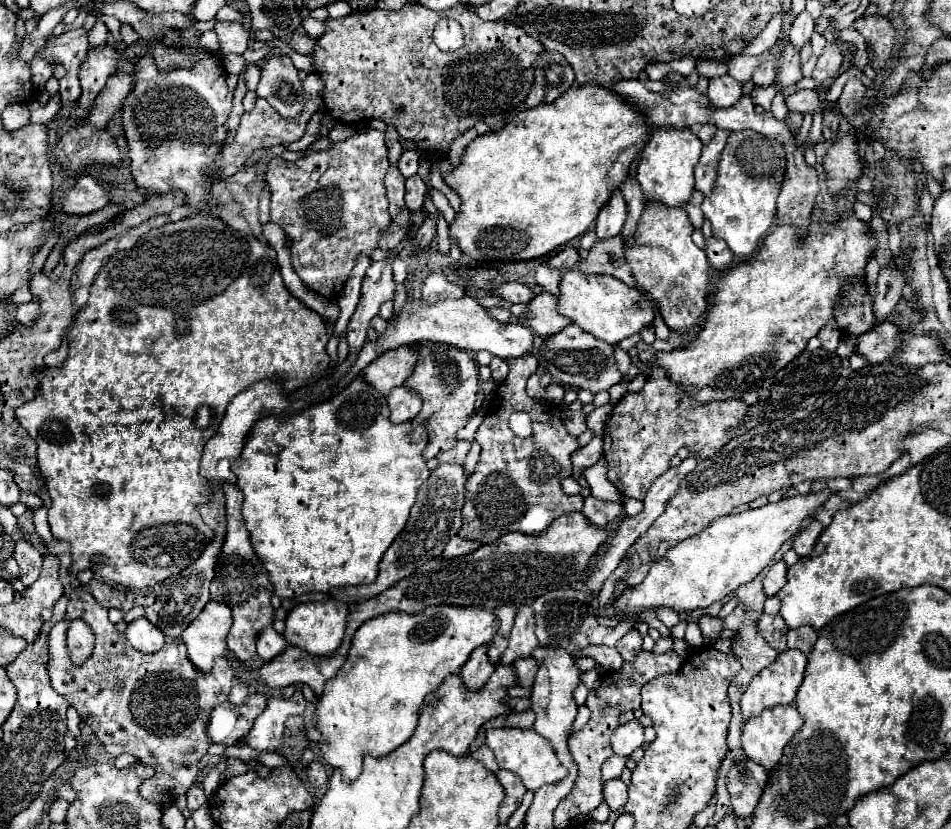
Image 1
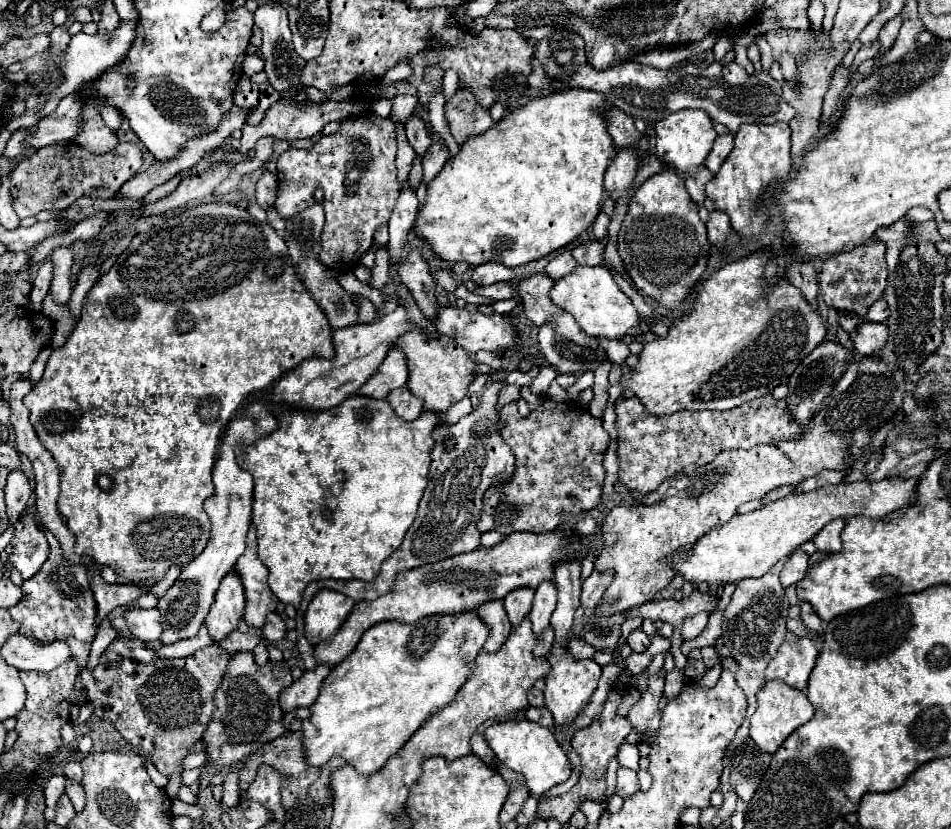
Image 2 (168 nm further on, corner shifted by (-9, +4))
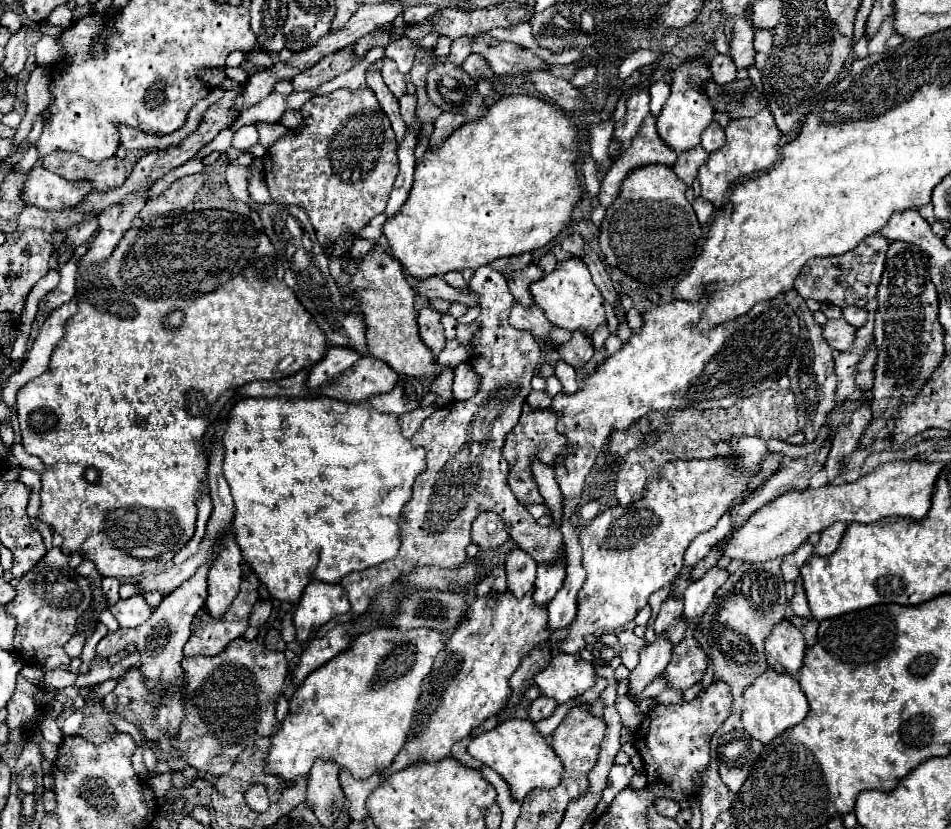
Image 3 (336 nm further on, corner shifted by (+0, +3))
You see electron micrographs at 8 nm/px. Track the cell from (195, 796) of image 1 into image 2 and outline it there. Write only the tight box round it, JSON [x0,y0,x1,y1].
[200,651,293,788]

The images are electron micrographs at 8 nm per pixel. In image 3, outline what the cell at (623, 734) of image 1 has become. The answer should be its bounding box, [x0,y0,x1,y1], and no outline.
[628,636,672,698]

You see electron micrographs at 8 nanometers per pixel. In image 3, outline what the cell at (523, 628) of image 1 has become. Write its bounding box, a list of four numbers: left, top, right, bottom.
[532,562,564,606]

